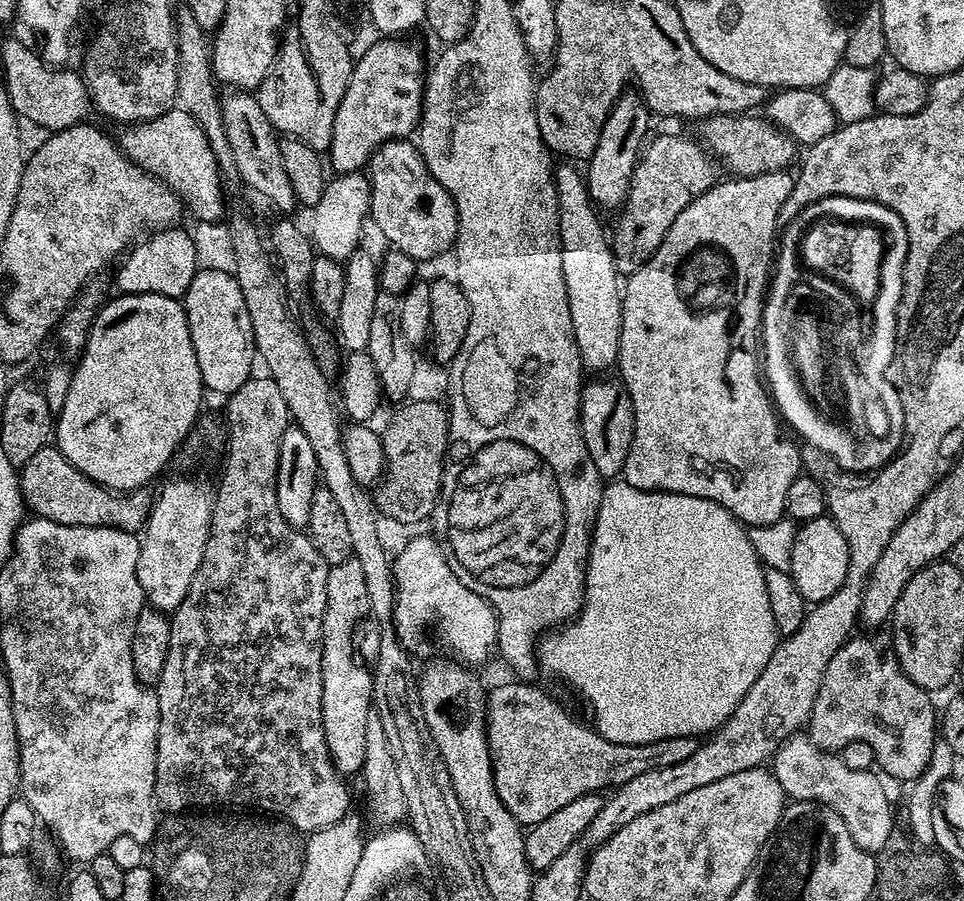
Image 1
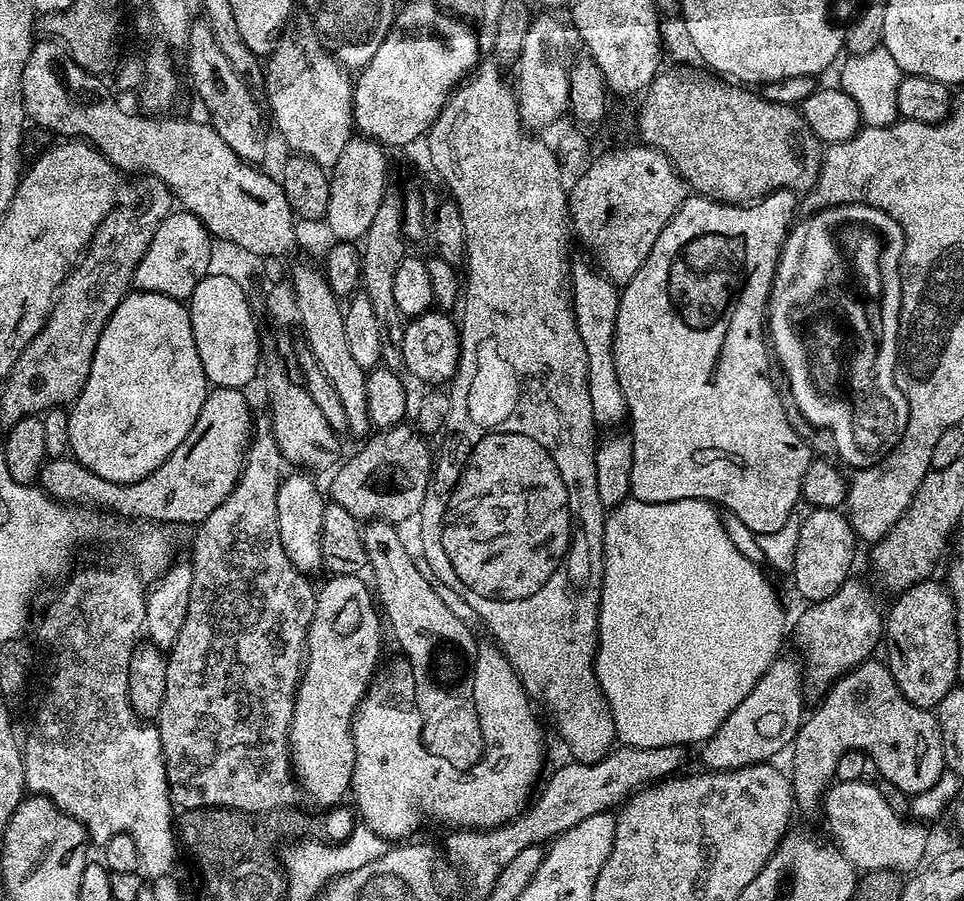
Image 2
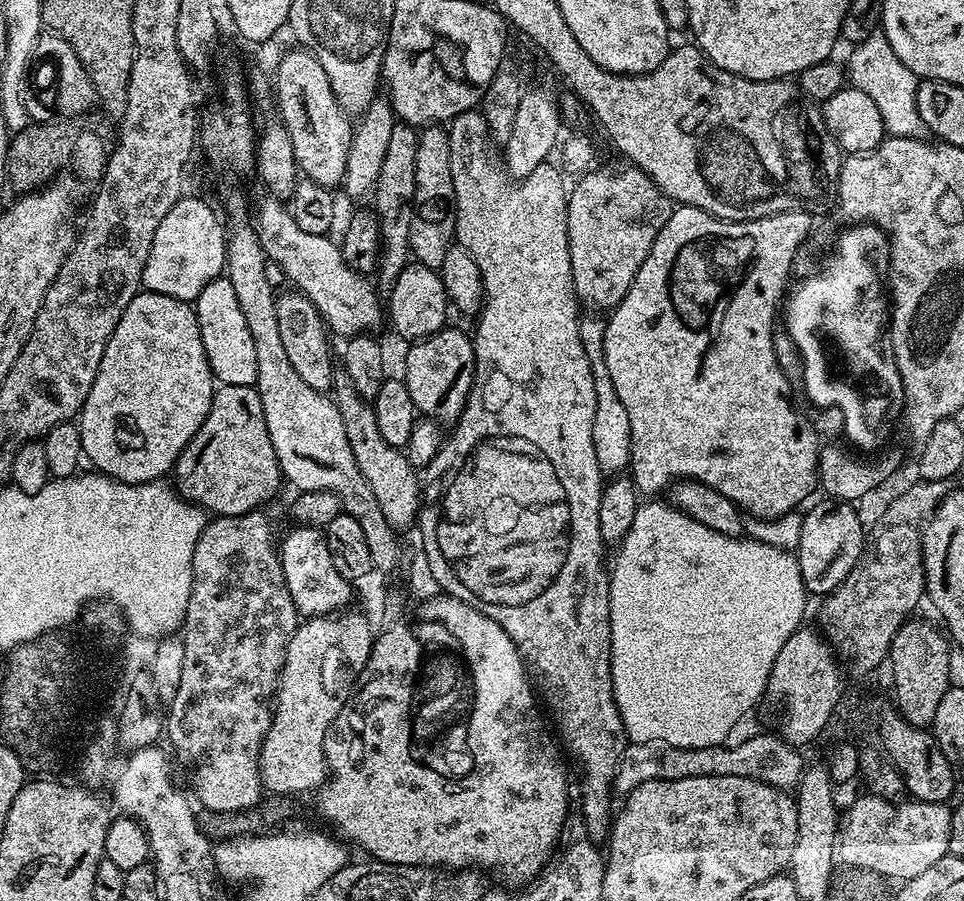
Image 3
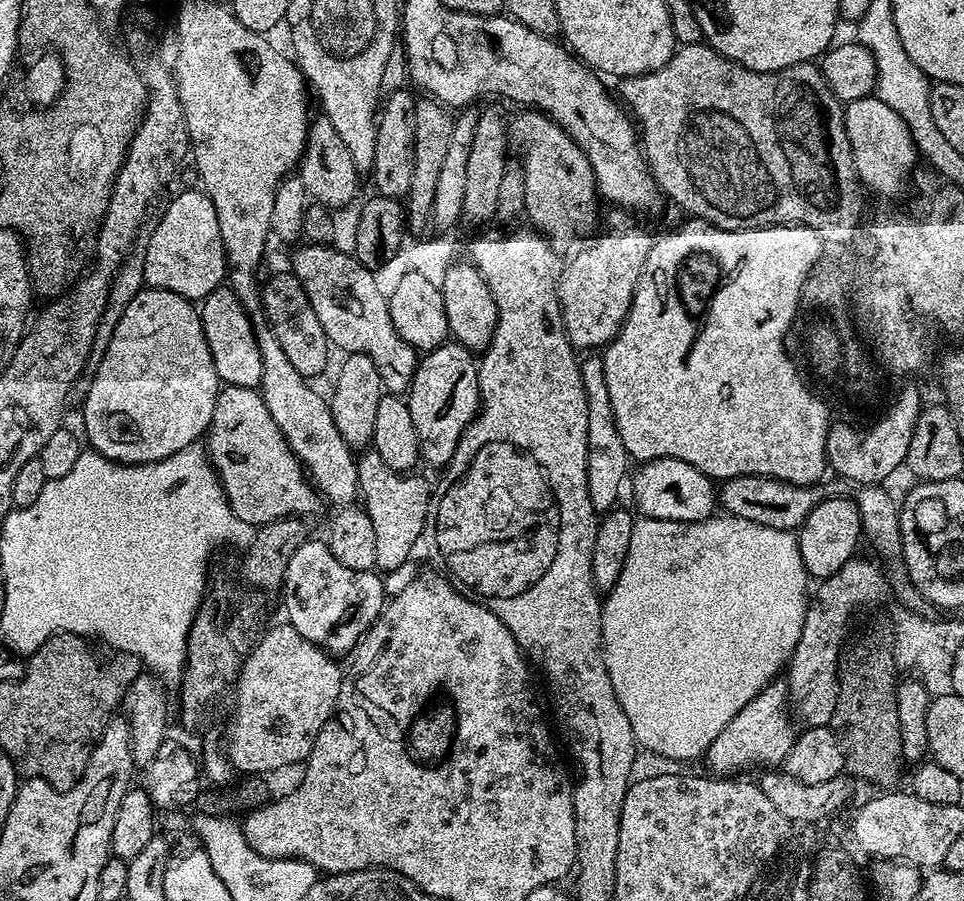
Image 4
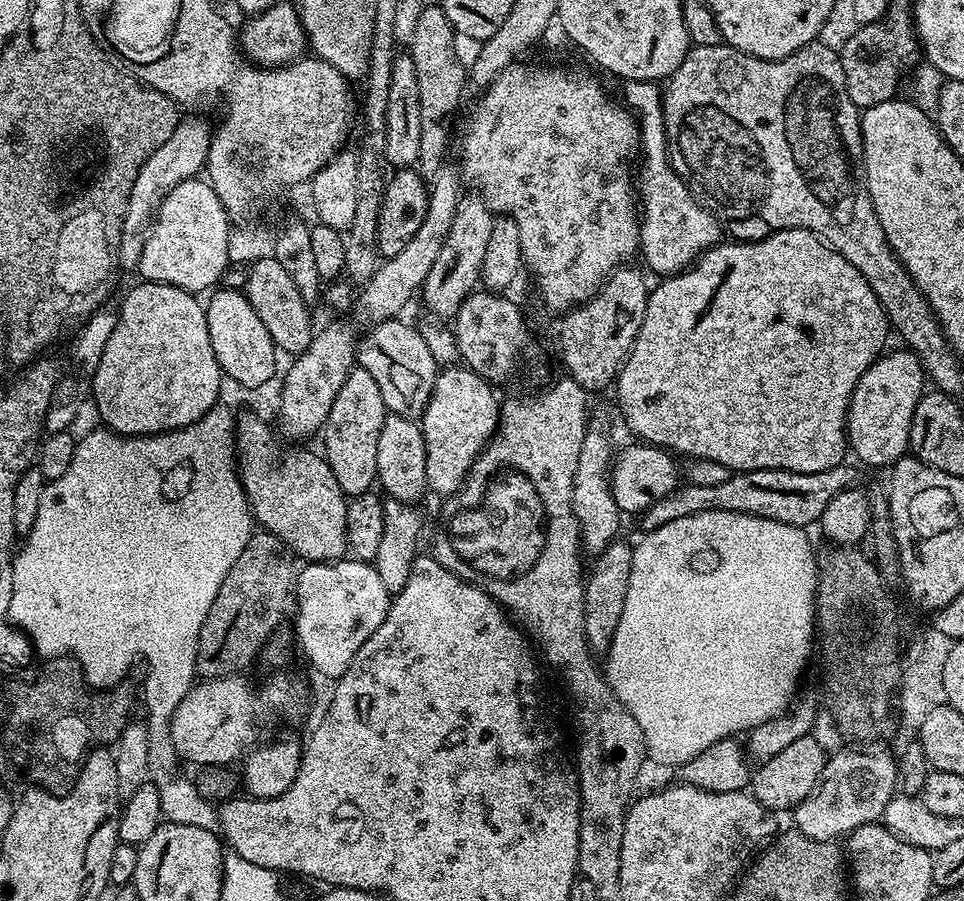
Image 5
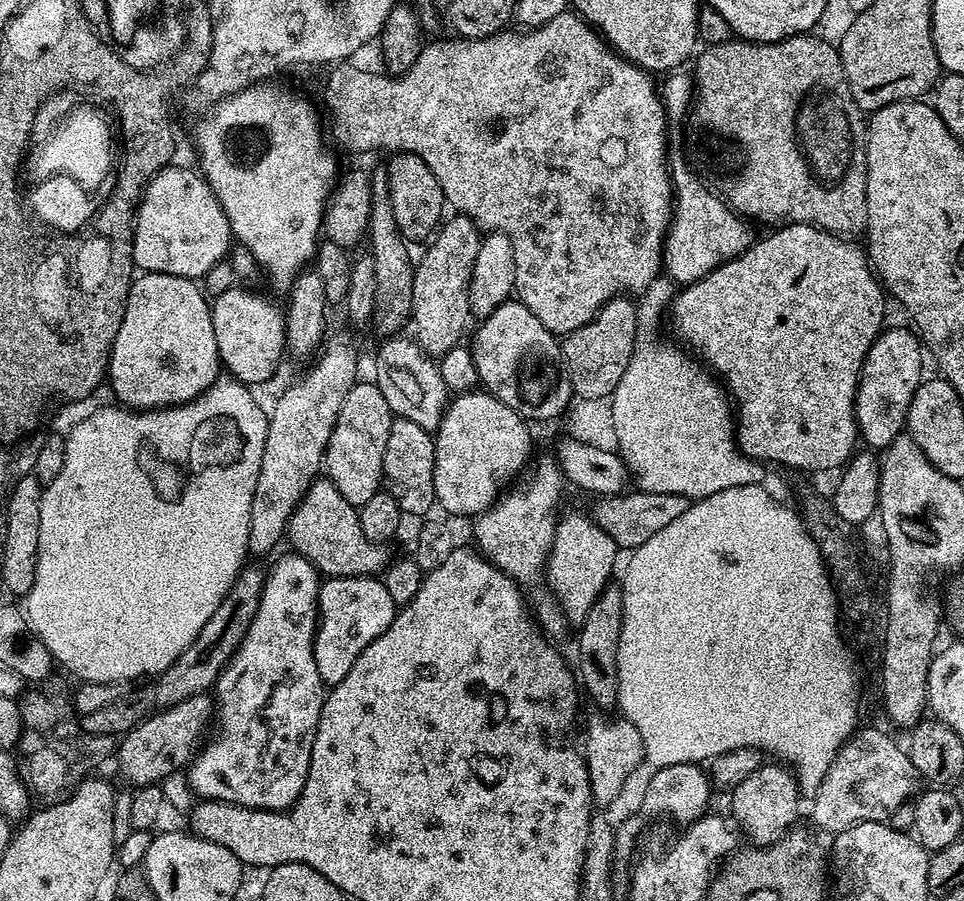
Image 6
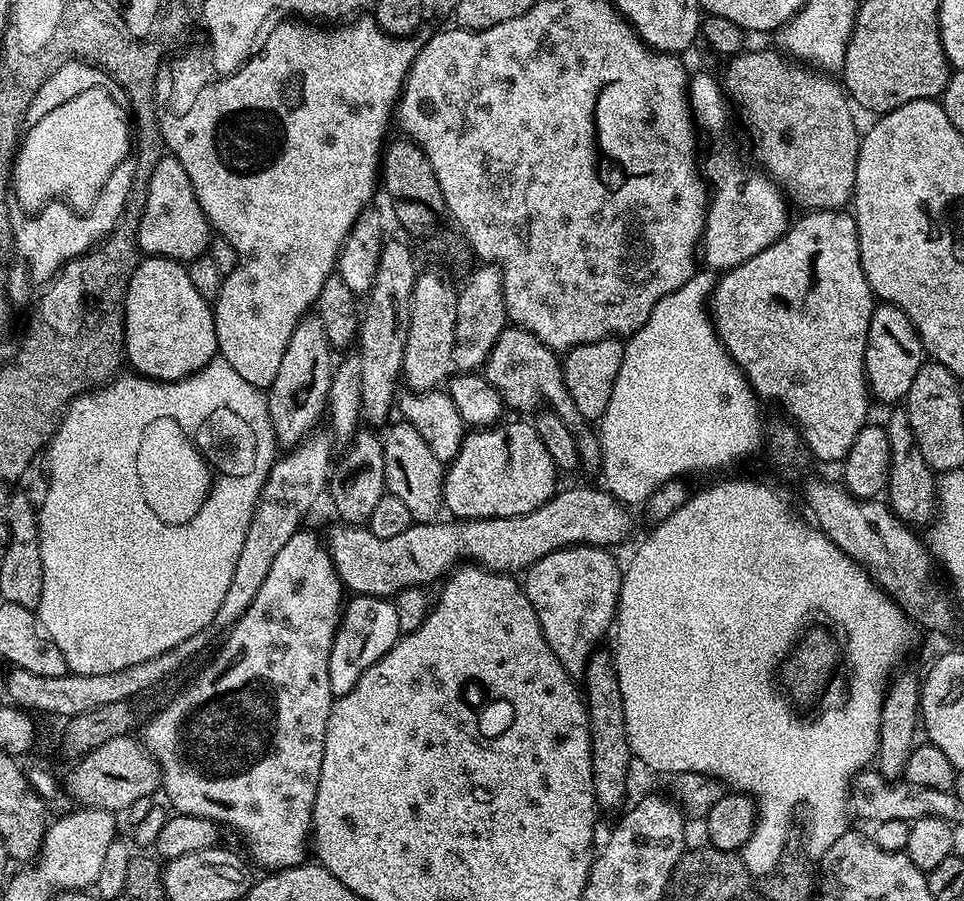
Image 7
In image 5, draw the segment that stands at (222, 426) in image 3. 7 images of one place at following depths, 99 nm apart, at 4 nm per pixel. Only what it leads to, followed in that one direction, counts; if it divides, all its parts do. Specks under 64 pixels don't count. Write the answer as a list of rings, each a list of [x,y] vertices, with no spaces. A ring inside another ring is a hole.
[[[252,412],[239,413],[236,416],[236,447],[238,451],[238,467],[240,470],[240,481],[244,487],[244,493],[248,499],[248,506],[252,510],[255,523],[259,525],[265,532],[273,532],[278,538],[282,538],[282,542],[286,542],[286,546],[292,548],[293,553],[301,561],[304,562],[331,562],[334,560],[345,559],[346,553],[348,552],[348,543],[346,542],[346,510],[348,509],[349,497],[345,496],[344,492],[338,486],[338,482],[334,478],[334,470],[330,470],[328,461],[324,459],[323,455],[317,454],[316,456],[312,452],[307,452],[306,449],[300,448],[304,446],[288,446],[292,448],[280,449],[276,445],[277,433],[271,432],[268,429],[268,424],[260,416],[255,416]]]

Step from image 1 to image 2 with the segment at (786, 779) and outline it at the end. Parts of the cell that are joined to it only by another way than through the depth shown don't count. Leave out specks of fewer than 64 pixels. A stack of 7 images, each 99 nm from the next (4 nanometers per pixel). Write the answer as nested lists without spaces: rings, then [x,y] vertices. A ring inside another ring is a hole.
[[[867,779],[842,780],[833,783],[822,797],[822,813],[828,819],[828,828],[831,839],[835,841],[839,848],[844,851],[844,856],[851,864],[855,864],[857,869],[873,872],[883,868],[892,868],[901,874],[911,873],[921,867],[920,859],[924,856],[924,851],[928,848],[928,832],[923,823],[911,822],[905,817],[894,814],[890,806],[886,806],[886,798],[880,793],[879,787],[874,783],[867,784]]]

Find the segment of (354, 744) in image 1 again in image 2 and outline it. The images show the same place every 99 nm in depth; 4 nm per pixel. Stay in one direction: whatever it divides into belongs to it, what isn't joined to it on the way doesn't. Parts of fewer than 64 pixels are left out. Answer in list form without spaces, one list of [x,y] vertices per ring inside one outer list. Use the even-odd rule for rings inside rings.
[[[333,576],[327,577],[328,581],[324,585],[319,585],[316,598],[316,609],[312,615],[312,621],[308,627],[308,643],[306,645],[306,659],[304,662],[304,674],[300,677],[300,685],[296,691],[296,701],[294,702],[294,714],[292,715],[292,725],[288,735],[288,747],[292,753],[292,766],[299,783],[317,800],[320,806],[336,806],[341,803],[340,800],[349,795],[352,787],[352,771],[354,770],[354,738],[352,737],[352,718],[356,715],[356,707],[364,699],[364,693],[368,691],[369,684],[374,679],[374,673],[377,671],[380,660],[380,624],[382,628],[382,616],[378,611],[377,601],[374,599],[374,592],[371,587],[363,584],[360,576]]]

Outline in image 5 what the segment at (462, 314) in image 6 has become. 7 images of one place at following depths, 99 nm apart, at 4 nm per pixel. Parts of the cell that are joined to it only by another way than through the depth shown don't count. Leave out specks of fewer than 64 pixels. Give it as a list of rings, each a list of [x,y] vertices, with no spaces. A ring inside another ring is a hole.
[[[479,194],[471,195],[461,195],[458,210],[454,210],[450,234],[446,234],[446,242],[442,242],[442,250],[438,253],[438,258],[434,258],[434,266],[430,266],[430,274],[426,274],[422,297],[424,296],[425,306],[432,311],[429,313],[436,318],[455,316],[463,300],[477,291],[481,283],[482,258],[486,255],[490,230],[494,230],[494,214]]]

